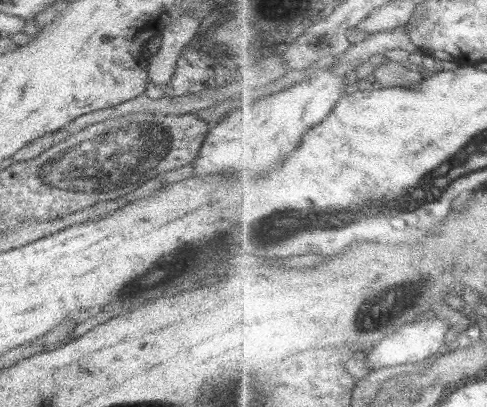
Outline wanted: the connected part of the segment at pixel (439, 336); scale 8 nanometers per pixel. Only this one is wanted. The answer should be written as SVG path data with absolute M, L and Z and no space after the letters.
M427 316L424 322L402 326L394 336L374 348L368 362L372 368L416 364L429 360L447 345L451 327L443 316Z

